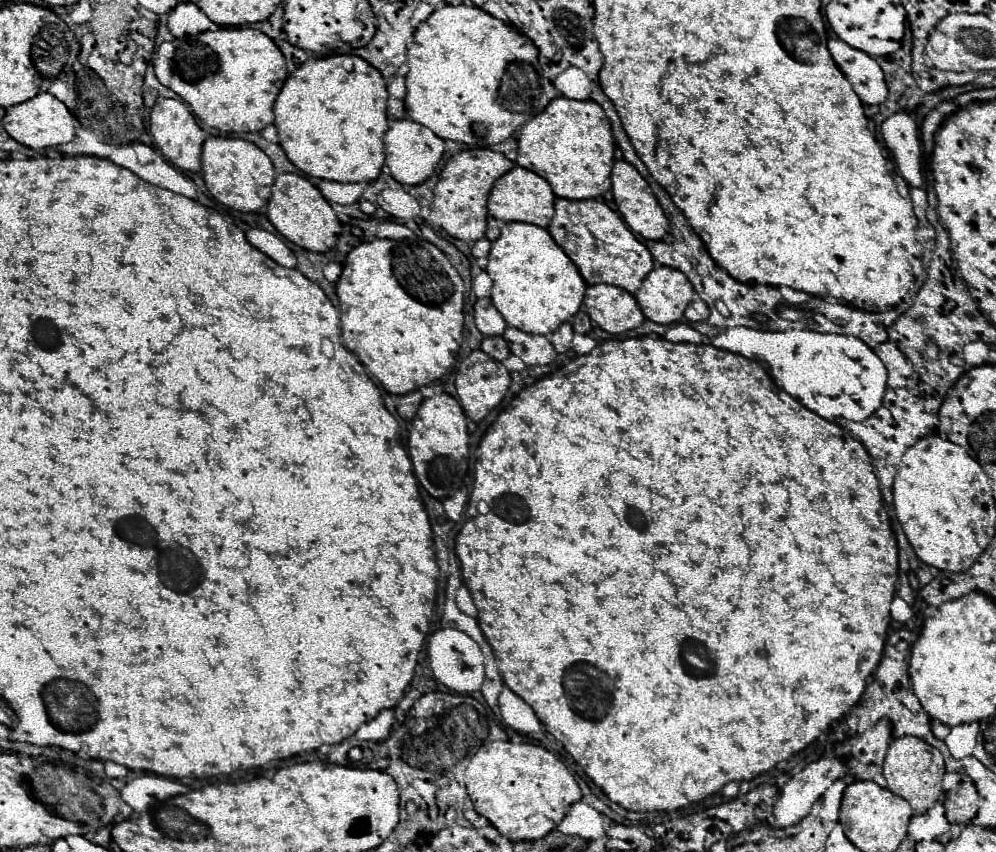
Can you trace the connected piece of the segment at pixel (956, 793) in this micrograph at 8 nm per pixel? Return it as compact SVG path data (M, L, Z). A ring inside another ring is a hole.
M961 781L951 791L945 793L943 807L945 807L947 821L955 823L955 825L969 823L977 815L977 809L979 809L977 803L979 803L979 799L977 799L973 785L969 781Z

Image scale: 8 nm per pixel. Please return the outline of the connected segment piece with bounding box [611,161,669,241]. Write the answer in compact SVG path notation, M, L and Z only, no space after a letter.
M619 161L615 163L615 169L613 169L613 175L611 175L611 181L613 181L613 197L615 197L615 205L619 209L619 213L623 215L625 223L629 225L629 229L649 241L659 241L667 235L669 231L669 223L651 191L651 187L647 185L647 181L639 175L639 171L629 165L627 161Z

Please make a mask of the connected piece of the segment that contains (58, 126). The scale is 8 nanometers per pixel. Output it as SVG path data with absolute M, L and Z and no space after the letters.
M41 91L35 99L15 105L3 117L5 133L29 149L49 149L63 143L71 143L75 139L75 119L71 117L69 109L51 93Z

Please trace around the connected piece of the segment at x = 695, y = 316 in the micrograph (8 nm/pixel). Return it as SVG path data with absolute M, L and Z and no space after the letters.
M693 299L691 303L689 303L689 307L685 309L685 319L689 321L689 323L699 323L699 321L707 321L707 317L709 317L709 307L701 301L701 299Z

